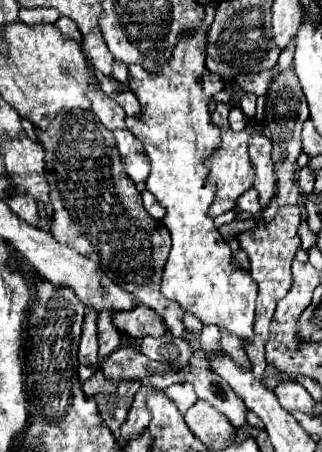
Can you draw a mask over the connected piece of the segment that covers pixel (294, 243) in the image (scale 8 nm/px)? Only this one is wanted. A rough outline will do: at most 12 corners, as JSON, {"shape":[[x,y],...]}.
{"shape":[[281,207],[237,235],[259,285],[255,339],[245,347],[263,379],[275,305],[291,289],[299,207]]}

